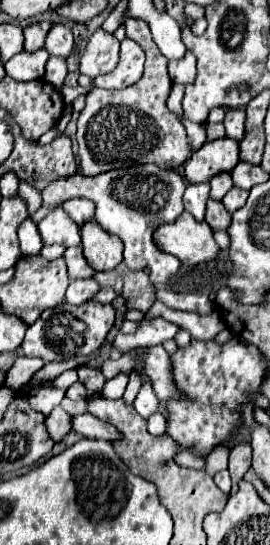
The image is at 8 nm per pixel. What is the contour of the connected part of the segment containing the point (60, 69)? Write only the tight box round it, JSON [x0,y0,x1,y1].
[44,56,68,90]

